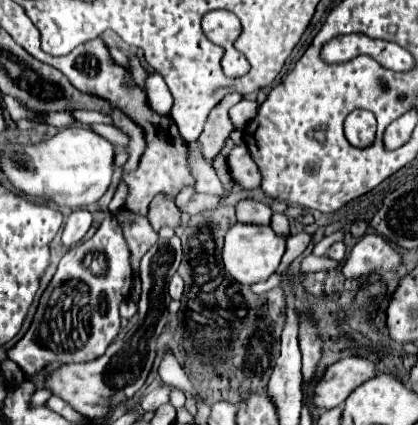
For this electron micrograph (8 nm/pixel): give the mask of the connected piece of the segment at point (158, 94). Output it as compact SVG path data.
M148 71L146 75L146 93L150 99L150 105L160 113L160 115L168 115L170 105L172 105L172 95L162 79L160 73L156 71Z

